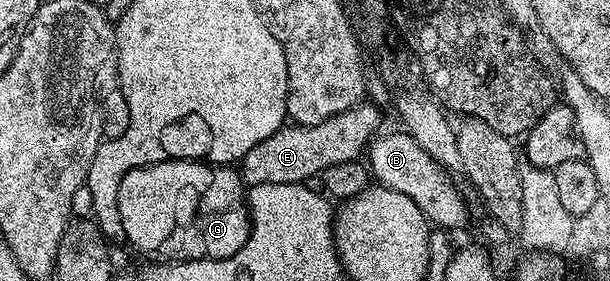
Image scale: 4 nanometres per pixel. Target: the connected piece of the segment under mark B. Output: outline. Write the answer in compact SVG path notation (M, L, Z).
M400 129L393 135L377 134L366 148L366 163L371 178L379 186L406 193L406 197L410 197L410 201L414 201L414 205L418 205L437 228L453 229L467 221L468 207L459 189L452 184L453 176L442 164L434 161L412 135Z

